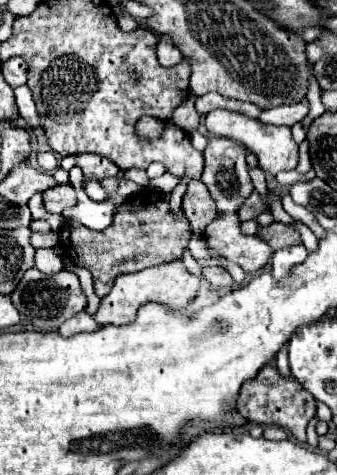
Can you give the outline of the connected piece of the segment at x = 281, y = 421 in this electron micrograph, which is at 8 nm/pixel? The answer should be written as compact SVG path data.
M268 364L254 380L242 384L238 398L238 412L246 420L262 426L282 426L290 430L298 442L306 442L306 424L316 414L316 400L296 380L282 378L276 370L276 364Z

